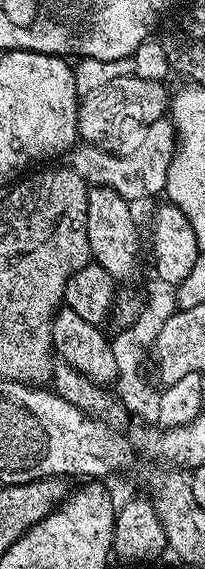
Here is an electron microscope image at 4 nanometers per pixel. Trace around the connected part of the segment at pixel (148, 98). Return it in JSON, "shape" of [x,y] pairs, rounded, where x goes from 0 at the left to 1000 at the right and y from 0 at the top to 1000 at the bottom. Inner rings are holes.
{"shape":[[[659,130],[522,142],[502,156],[463,156],[390,176],[376,190],[380,239],[420,253],[517,262],[566,260],[571,250],[624,253],[673,232],[810,200],[834,167],[805,162],[805,151],[800,144],[717,142]]]}

